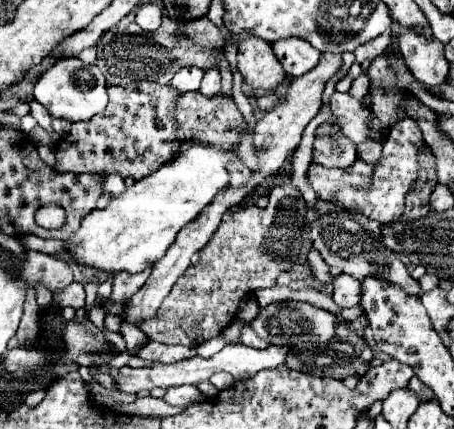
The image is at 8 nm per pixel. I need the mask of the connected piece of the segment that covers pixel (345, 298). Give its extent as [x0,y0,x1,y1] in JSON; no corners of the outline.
[333,274,361,308]

